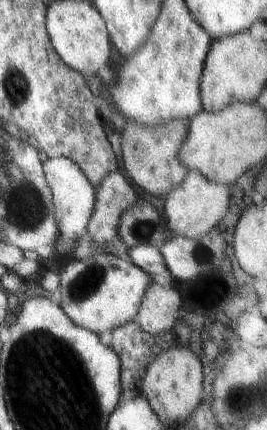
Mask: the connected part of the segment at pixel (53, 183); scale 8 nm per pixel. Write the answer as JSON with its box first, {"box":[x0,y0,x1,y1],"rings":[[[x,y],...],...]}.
{"box":[42,157,97,269],"rings":[[[64,157],[47,158],[42,163],[47,185],[52,193],[54,203],[54,218],[58,225],[58,236],[54,243],[54,252],[47,257],[47,269],[55,269],[62,258],[73,259],[73,251],[77,249],[78,239],[88,231],[88,223],[91,219],[94,205],[97,199],[97,191],[89,183],[81,168],[70,159]]]}

